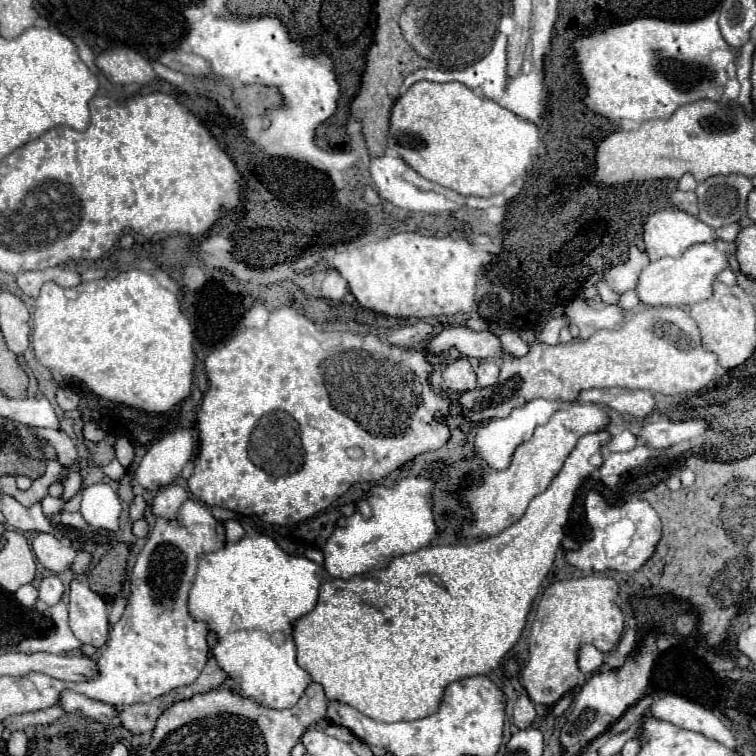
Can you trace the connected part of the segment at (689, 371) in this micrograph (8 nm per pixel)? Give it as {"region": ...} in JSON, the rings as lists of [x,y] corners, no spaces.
{"region":[[[673,306],[643,308],[633,314],[621,330],[599,330],[589,340],[573,340],[569,344],[537,344],[533,332],[521,332],[521,338],[529,342],[531,350],[523,358],[507,358],[501,364],[497,386],[475,388],[463,392],[457,400],[461,414],[473,422],[483,424],[487,420],[505,418],[513,408],[527,404],[533,398],[573,402],[577,392],[587,388],[637,388],[659,394],[699,392],[705,388],[717,370],[717,356],[701,348],[701,336],[695,320],[689,312]]]}

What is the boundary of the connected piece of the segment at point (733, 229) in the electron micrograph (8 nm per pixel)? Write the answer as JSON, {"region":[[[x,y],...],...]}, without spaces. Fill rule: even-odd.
{"region":[[[729,224],[729,226],[717,228],[715,230],[715,236],[721,238],[721,240],[725,240],[725,242],[733,242],[735,236],[737,236],[737,232],[739,232],[739,224]]]}

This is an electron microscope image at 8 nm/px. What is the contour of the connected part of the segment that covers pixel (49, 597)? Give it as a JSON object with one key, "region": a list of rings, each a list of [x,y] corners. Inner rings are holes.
{"region":[[[55,574],[45,576],[39,586],[39,600],[43,600],[47,606],[53,606],[61,600],[61,596],[63,596],[63,584],[61,584],[59,576],[55,576]]]}

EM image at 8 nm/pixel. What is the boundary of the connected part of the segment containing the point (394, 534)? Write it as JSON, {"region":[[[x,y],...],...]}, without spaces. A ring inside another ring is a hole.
{"region":[[[409,476],[403,478],[393,488],[375,486],[369,492],[367,502],[373,508],[373,516],[369,520],[361,518],[355,512],[349,518],[341,518],[337,522],[335,532],[329,536],[323,548],[323,568],[333,578],[353,578],[357,574],[383,568],[393,556],[415,552],[427,546],[437,532],[437,526],[431,516],[431,480],[425,476]]]}

